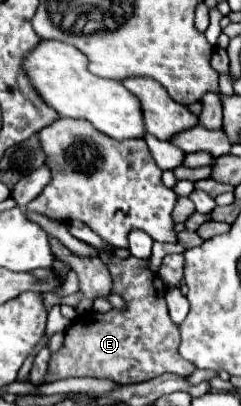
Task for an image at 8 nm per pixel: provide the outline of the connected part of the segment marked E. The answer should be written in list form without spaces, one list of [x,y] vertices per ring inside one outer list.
[[[101,254],[101,258],[105,260],[105,264],[113,276],[113,294],[119,294],[125,298],[127,310],[113,308],[105,314],[99,314],[99,312],[81,314],[65,332],[65,342],[63,342],[61,350],[51,354],[49,370],[47,370],[47,376],[43,382],[49,384],[55,380],[71,378],[71,376],[77,376],[77,378],[89,376],[89,378],[105,378],[105,380],[111,380],[117,384],[133,384],[133,382],[153,380],[155,376],[161,376],[165,372],[189,376],[195,370],[195,366],[191,366],[191,362],[183,360],[177,352],[181,338],[179,338],[177,324],[169,318],[169,312],[167,312],[163,280],[155,272],[149,270],[147,260],[137,260],[135,256],[121,260],[117,256],[105,256],[105,254]]]

